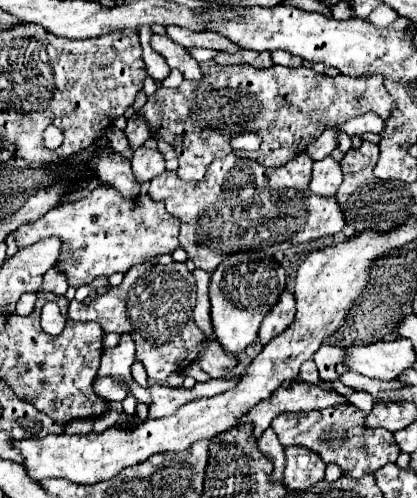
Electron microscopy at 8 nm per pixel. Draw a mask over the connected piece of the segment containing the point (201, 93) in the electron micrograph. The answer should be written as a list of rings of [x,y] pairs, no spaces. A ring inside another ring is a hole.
[[[212,60],[200,62],[202,68],[202,80],[184,80],[178,88],[164,88],[160,86],[152,96],[148,96],[146,104],[136,112],[136,118],[142,118],[148,124],[148,132],[152,140],[166,140],[170,142],[178,152],[178,176],[182,180],[202,180],[206,174],[206,168],[212,160],[222,158],[232,150],[230,142],[240,132],[260,132],[262,146],[254,152],[242,152],[236,150],[240,156],[248,156],[264,166],[276,166],[286,164],[286,160],[292,160],[300,152],[306,150],[310,142],[314,142],[326,128],[330,126],[342,126],[350,118],[362,116],[366,112],[374,112],[380,118],[388,118],[394,110],[394,100],[388,96],[382,80],[382,74],[372,76],[326,76],[318,74],[312,68],[300,66],[300,68],[284,68],[284,66],[272,66],[266,70],[256,70],[248,64],[240,66],[220,66]],[[176,136],[182,138],[182,142],[176,142]]]

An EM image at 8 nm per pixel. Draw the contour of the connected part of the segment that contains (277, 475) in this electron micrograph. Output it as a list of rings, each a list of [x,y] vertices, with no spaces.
[[[272,428],[264,430],[262,438],[258,440],[258,448],[274,464],[274,470],[270,472],[268,478],[272,482],[282,482],[282,478],[284,478],[284,464],[286,464],[285,448],[276,440],[276,434],[274,434]]]

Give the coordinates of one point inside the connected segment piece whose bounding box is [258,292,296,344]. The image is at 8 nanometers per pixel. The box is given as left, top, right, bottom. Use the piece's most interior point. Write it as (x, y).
(281, 317)

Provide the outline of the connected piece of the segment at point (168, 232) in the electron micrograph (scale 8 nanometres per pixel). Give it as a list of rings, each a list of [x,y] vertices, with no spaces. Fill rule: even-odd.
[[[106,184],[76,204],[54,208],[40,220],[20,226],[16,230],[16,244],[18,248],[24,248],[42,238],[58,236],[62,240],[62,250],[56,268],[68,276],[70,286],[78,288],[92,282],[96,276],[110,276],[114,272],[126,274],[134,264],[172,252],[178,246],[178,226],[180,222],[174,216],[168,216],[164,204],[154,204],[150,196],[124,200]]]

